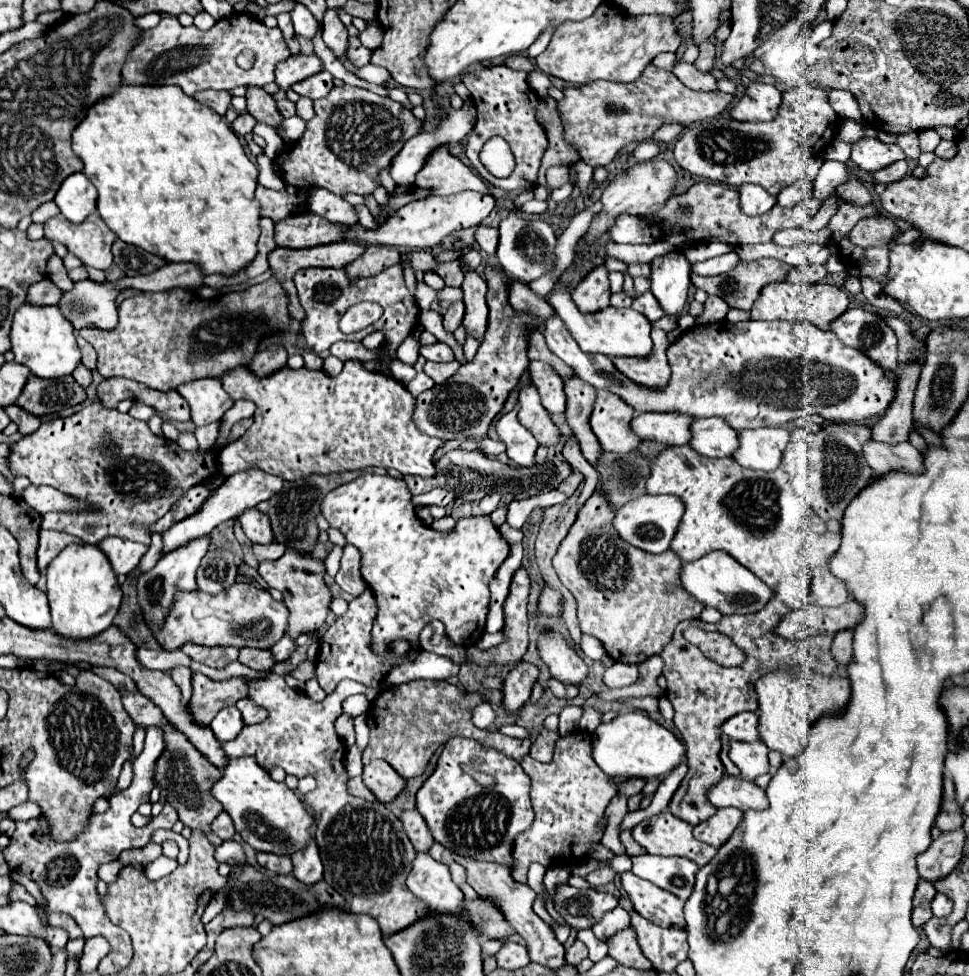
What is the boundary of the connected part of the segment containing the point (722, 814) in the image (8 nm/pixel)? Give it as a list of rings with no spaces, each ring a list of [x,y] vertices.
[[[732,807],[718,809],[708,821],[694,827],[694,835],[700,841],[718,849],[732,835],[732,829],[736,829],[740,819],[742,819],[740,809],[732,809]]]

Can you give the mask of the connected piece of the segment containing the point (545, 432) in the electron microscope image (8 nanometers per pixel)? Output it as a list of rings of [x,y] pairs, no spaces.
[[[526,385],[520,389],[518,397],[518,421],[536,437],[536,441],[544,447],[554,449],[560,441],[560,429],[552,423],[548,411],[540,405],[540,397],[534,385]]]

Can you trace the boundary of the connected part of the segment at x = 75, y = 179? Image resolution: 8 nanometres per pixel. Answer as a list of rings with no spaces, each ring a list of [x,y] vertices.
[[[72,173],[62,181],[54,203],[70,223],[82,223],[96,211],[96,189],[82,173]]]

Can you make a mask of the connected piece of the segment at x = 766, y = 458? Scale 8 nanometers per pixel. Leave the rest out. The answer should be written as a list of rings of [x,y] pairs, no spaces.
[[[758,427],[758,429],[740,429],[740,445],[732,455],[738,465],[746,469],[772,471],[778,467],[782,451],[788,445],[790,433],[784,427]]]

